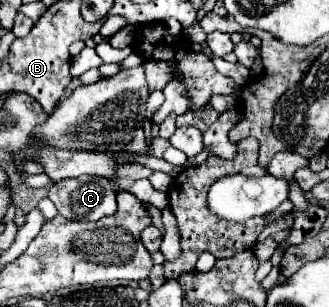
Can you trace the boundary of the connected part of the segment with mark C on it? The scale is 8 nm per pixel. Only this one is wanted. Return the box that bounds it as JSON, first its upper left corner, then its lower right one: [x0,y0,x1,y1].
[48,175,118,221]

